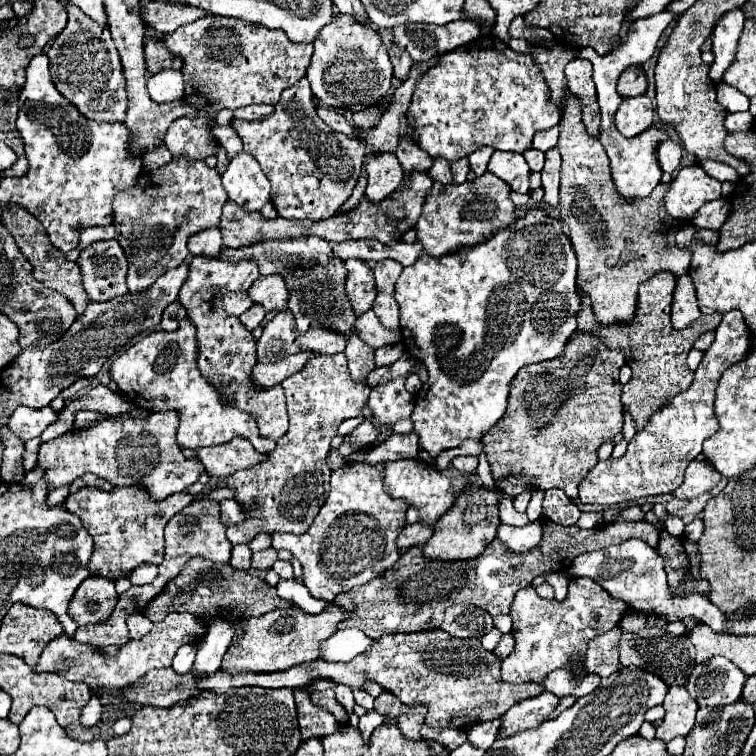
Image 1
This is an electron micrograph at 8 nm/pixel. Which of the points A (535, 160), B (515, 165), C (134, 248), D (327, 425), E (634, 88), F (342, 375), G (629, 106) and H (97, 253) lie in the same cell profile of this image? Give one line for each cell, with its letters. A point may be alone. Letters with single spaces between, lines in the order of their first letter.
A
B
C
D F
E
G
H

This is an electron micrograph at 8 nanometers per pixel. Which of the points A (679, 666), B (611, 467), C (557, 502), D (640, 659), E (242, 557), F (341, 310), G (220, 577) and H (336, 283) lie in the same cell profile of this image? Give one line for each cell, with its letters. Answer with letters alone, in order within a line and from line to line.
A D
B
C
E
F H
G

